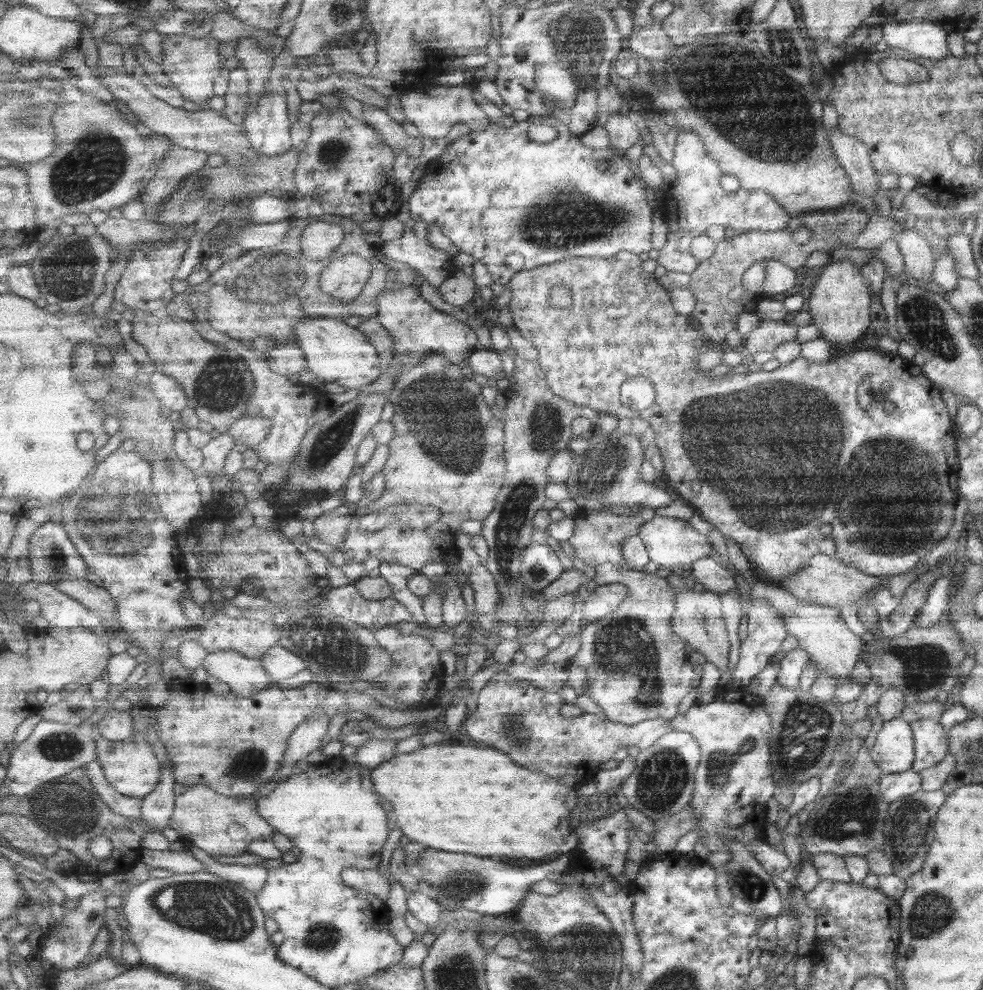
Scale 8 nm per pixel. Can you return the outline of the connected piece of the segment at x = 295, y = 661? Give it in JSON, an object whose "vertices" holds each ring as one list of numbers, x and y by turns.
{"vertices":[[275,646,263,656,263,668,267,668,265,672,271,672,271,676,275,676,275,684,277,684,279,680,293,678,301,670,307,670,307,662,301,656,293,654,291,650]]}

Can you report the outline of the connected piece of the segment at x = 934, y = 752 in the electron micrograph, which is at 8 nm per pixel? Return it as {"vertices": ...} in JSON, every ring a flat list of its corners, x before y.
{"vertices":[[937,718,911,722,911,736,913,736,913,748,915,748,911,770,915,770,917,774,925,768,935,766,949,754,947,732,939,726]]}

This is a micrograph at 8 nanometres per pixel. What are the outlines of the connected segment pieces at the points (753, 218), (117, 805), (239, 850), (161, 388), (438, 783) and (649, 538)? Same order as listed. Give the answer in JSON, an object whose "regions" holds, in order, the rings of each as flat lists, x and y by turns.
{"regions":[[[683,130,675,134,677,150,675,150,675,170,677,170,677,182,665,194,667,200,667,210,663,212,671,232,665,248,659,252,657,264,663,266,667,272,685,272,689,276,695,274,699,268,699,260,693,254,695,240,707,232,709,226,723,226,731,224,729,228,737,232,779,232,785,230,787,222,791,220,769,196,763,192,747,192,747,190,737,190,733,194,727,194,723,190,723,170,719,168,719,162,707,152,703,140,695,130]],[[95,760,93,764,87,764,83,768,91,782,93,782,93,788,95,788,95,794,99,794,101,802,107,806,107,808,113,808,117,814,121,816,127,816,135,822,141,822,141,814,143,814,143,800,139,798,127,798,127,796,121,796,113,786,111,782,107,780,105,776,105,768,99,760]],[[177,786,177,806,169,820,169,828,177,830,187,846,199,846,213,858,239,856,247,852,247,846,253,840,273,840,277,834,277,830,259,814,259,800,227,798,207,786]],[[155,370,151,374,149,386,153,388,155,396,161,400,165,410,181,412,181,410,189,408,189,396,187,396,183,384,179,384,175,378,163,374,161,370]],[[437,742,381,764,371,780,373,792,393,808,391,816,397,820,393,826,425,848,493,860,543,860,551,854,569,854,577,846,567,802,569,788,545,772,523,768,495,748]],[[655,516,653,520,649,520,649,522,641,528,639,536,643,538,643,542,645,542,647,550,649,550,651,562,653,562,655,566,667,568,667,570,671,570,673,574,679,574,681,578,685,578,685,576,691,576,691,578,693,578,693,574,689,572,689,568,691,568,695,562,699,562,701,558,713,558,715,552,717,552,715,546,707,540,705,534,697,532,691,522,685,522,685,520,679,520,679,518]]]}

